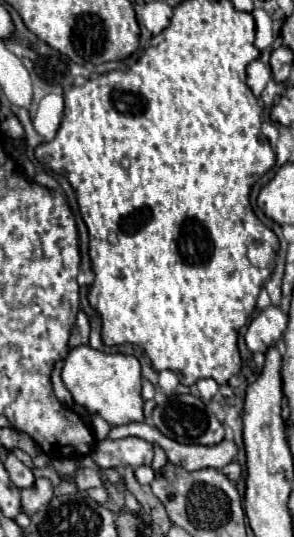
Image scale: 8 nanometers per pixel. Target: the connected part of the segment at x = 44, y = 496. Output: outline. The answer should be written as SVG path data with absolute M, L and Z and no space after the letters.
M39 478L31 488L21 490L23 512L29 516L39 512L45 504L49 504L49 500L53 500L53 484L47 478Z

